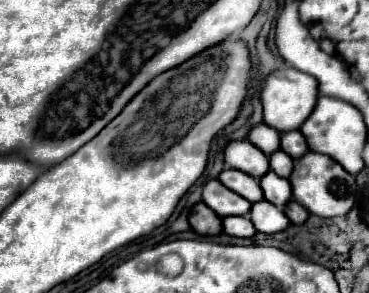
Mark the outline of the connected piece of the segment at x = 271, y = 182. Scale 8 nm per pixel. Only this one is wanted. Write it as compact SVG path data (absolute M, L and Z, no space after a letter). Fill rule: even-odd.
M268 171L262 181L260 181L260 187L264 191L264 199L270 201L272 205L276 207L284 207L290 197L292 197L292 189L290 189L290 183L288 179L282 179L278 177L274 171Z

